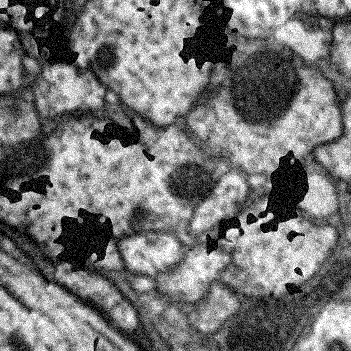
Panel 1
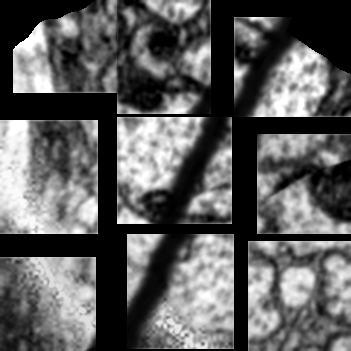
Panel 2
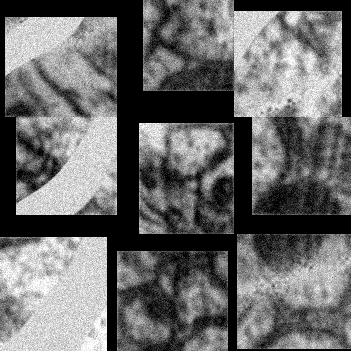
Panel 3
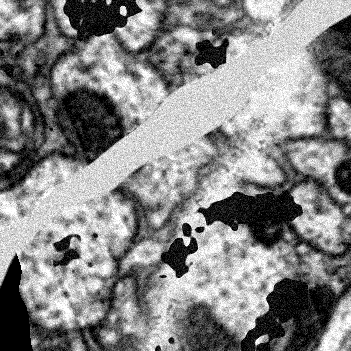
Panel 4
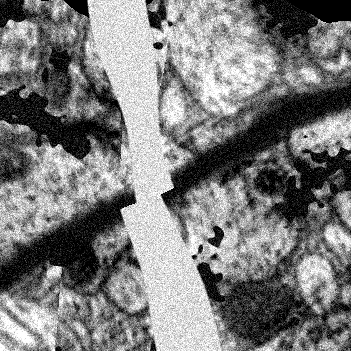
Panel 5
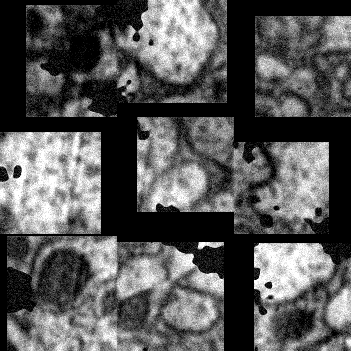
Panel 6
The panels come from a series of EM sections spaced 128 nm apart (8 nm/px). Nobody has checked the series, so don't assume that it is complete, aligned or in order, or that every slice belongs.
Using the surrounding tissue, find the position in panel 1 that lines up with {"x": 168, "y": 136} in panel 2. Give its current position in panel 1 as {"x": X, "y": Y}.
{"x": 65, "y": 194}

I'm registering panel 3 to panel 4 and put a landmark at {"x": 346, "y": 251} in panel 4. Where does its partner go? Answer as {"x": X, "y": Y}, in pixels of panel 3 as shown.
{"x": 146, "y": 182}

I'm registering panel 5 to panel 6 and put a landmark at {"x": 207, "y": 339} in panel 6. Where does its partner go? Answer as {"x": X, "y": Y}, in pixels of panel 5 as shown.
{"x": 143, "y": 325}

